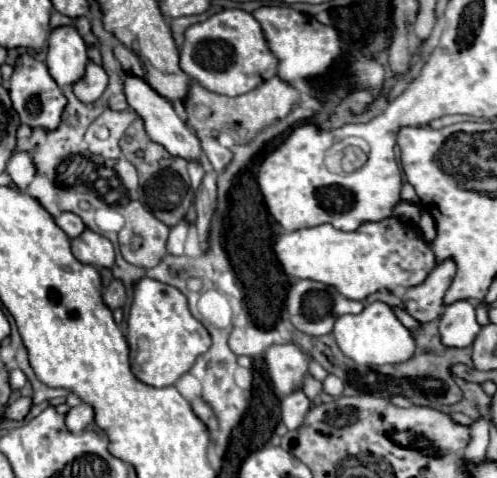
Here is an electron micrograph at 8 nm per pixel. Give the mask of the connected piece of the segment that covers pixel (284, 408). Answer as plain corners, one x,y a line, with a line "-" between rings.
297,390
289,396
285,396
281,400
281,416
283,416
283,424
289,428
289,430
295,430
295,428
301,428
303,426
303,420
307,416
307,412
311,410
311,402
309,398

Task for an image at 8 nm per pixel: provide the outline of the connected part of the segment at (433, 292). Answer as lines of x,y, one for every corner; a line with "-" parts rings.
445,260
439,266
435,266
435,270
427,276
427,280
423,284
413,286
405,292
405,296
403,296
405,308
415,320
425,324
443,314
443,308
445,308
443,296
445,296
447,288
451,286
455,270
457,270
455,262

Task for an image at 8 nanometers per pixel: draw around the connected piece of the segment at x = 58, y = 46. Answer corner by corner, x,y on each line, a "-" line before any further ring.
63,26
55,28
49,36
49,52
47,52
47,68
53,80
63,86
73,86
85,76
87,66
87,46
79,36
77,28

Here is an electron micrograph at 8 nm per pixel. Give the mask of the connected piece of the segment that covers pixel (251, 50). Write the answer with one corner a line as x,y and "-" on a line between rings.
229,8
213,14
205,22
193,24
185,32
185,44
181,50
181,70
211,92
239,96
275,76
277,58
267,48
259,22
245,10

